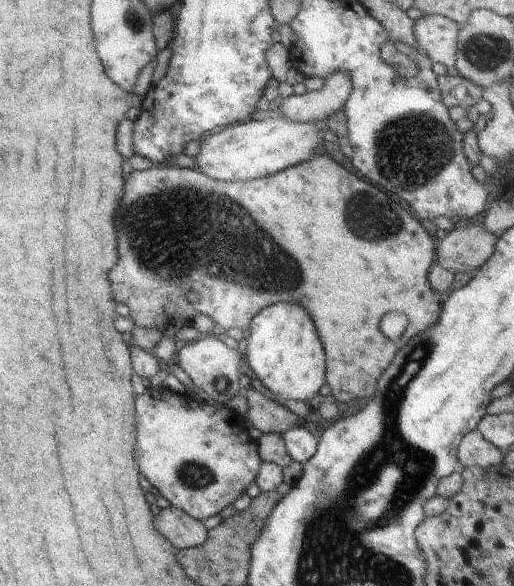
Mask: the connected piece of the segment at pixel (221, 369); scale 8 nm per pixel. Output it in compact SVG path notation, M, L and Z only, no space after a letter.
M217 332L209 335L201 335L191 343L180 344L177 349L178 365L189 375L195 388L204 389L208 398L215 402L227 402L241 392L239 385L239 363L243 361L239 351L228 347L224 338Z

